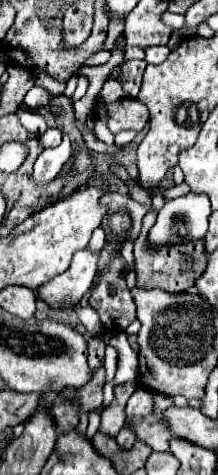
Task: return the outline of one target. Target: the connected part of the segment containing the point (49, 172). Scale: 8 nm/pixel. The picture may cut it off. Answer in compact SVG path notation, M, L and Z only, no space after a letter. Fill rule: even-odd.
M60 128L60 132L64 136L62 144L56 146L56 148L46 148L38 156L38 160L34 164L34 180L36 182L50 182L50 180L54 180L62 172L64 164L68 162L70 154L72 154L72 142L70 142L68 134L64 132L64 128Z

